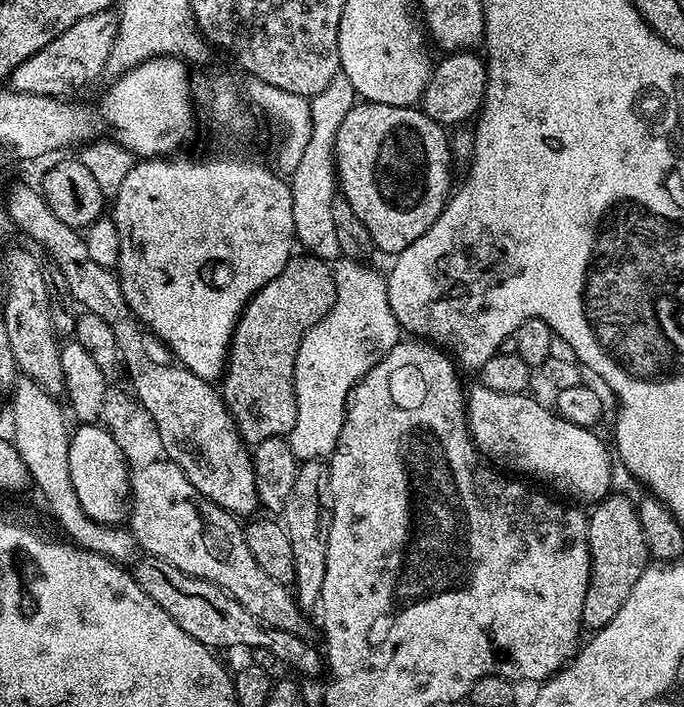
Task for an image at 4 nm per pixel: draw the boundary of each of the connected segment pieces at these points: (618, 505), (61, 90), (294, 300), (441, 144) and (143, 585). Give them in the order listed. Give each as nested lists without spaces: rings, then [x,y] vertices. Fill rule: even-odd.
[[[609,494],[593,508],[596,509],[588,516],[588,549],[592,565],[586,602],[582,602],[582,625],[588,630],[606,626],[610,618],[618,614],[630,590],[634,590],[634,582],[638,582],[650,567],[642,522],[636,513],[637,505],[624,496]]]
[[[109,10],[90,14],[90,18],[82,18],[82,22],[74,22],[70,30],[58,34],[54,42],[42,46],[38,54],[26,58],[26,62],[22,62],[22,66],[18,66],[12,72],[11,91],[68,98],[73,95],[71,92],[94,83],[108,68],[108,59],[114,50],[119,21],[119,15]]]
[[[307,254],[293,255],[286,262],[282,274],[262,290],[258,290],[248,299],[248,305],[232,333],[232,347],[228,349],[228,363],[222,377],[222,395],[224,404],[236,422],[236,428],[249,445],[255,446],[266,438],[288,437],[294,430],[296,421],[296,379],[294,366],[298,358],[298,346],[302,338],[318,321],[322,320],[334,306],[336,287],[332,277],[332,268],[325,261]]]
[[[357,102],[342,118],[342,126],[338,126],[336,151],[334,153],[338,188],[348,200],[354,212],[362,220],[380,252],[395,254],[406,250],[444,212],[444,206],[453,191],[452,164],[454,157],[450,147],[450,136],[445,125],[434,122],[419,107],[399,108],[385,104],[369,104]]]
[[[147,554],[141,555],[131,565],[130,571],[141,590],[154,598],[154,602],[158,602],[158,606],[162,606],[162,610],[166,610],[166,614],[170,614],[170,618],[178,622],[178,626],[182,626],[186,634],[190,634],[190,638],[202,642],[206,647],[213,650],[269,648],[281,665],[289,664],[304,676],[316,676],[325,671],[326,660],[317,645],[315,648],[314,645],[307,644],[305,637],[295,632],[269,628],[267,624],[254,618],[254,614],[250,614],[250,610],[246,610],[242,602],[238,602],[218,585],[186,574],[178,570],[178,566],[170,566],[170,562]]]

